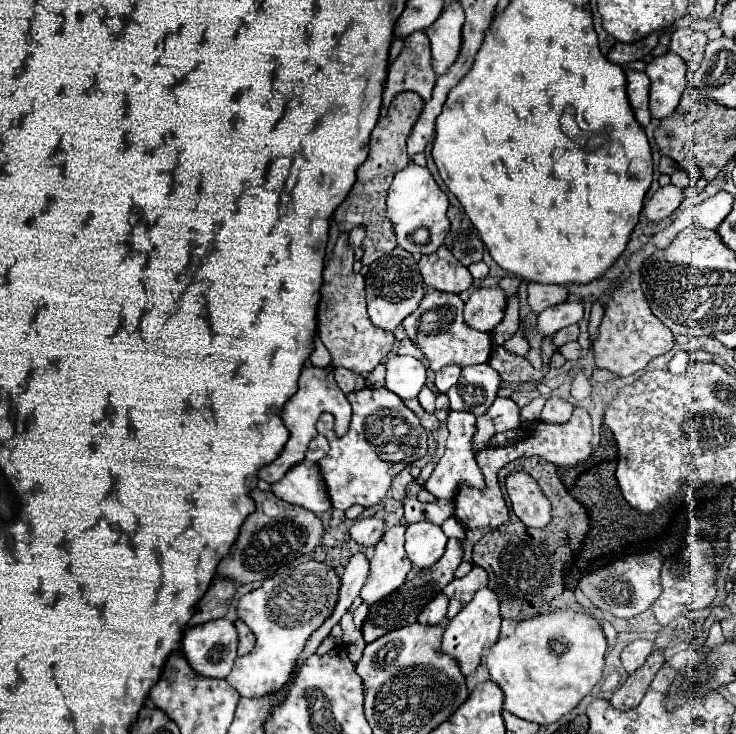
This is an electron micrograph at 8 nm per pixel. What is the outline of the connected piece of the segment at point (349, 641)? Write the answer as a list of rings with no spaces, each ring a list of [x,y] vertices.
[[[345,612],[339,626],[343,628],[343,644],[347,648],[347,654],[351,654],[351,662],[357,662],[363,654],[363,648],[365,648],[365,642],[361,638],[361,632],[357,630],[357,626],[353,624],[353,614],[351,612]]]

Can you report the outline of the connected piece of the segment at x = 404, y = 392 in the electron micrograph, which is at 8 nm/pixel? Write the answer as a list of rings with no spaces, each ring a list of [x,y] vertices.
[[[389,356],[385,360],[385,388],[401,400],[417,398],[425,384],[425,366],[413,356]]]

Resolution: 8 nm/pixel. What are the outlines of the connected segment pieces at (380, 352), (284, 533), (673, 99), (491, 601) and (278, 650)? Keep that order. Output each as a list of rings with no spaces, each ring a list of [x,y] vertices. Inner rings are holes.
[[[339,234],[331,258],[323,270],[317,332],[331,354],[331,366],[347,368],[357,374],[371,372],[379,362],[383,362],[389,356],[391,346],[395,342],[391,332],[375,328],[367,316],[365,280],[361,274],[353,272],[353,250],[347,246],[347,234]]]
[[[251,490],[249,494],[255,500],[255,512],[243,522],[235,544],[217,566],[217,576],[235,584],[249,584],[273,576],[275,570],[301,556],[309,556],[323,536],[321,520],[313,512],[287,504],[275,498],[271,492]]]
[[[663,54],[653,58],[645,74],[651,80],[649,108],[653,118],[661,120],[675,112],[687,86],[687,64],[679,54]]]
[[[481,588],[479,592],[475,592],[473,600],[455,618],[447,622],[443,632],[443,652],[453,656],[459,662],[461,672],[469,676],[479,666],[483,654],[499,640],[499,628],[501,628],[499,598],[493,590]]]
[[[309,560],[281,576],[269,578],[261,588],[245,594],[239,600],[237,616],[255,634],[255,648],[247,656],[235,660],[227,682],[247,698],[259,698],[281,688],[287,682],[295,666],[295,658],[303,650],[311,632],[331,616],[337,594],[339,576],[331,566],[315,560]]]

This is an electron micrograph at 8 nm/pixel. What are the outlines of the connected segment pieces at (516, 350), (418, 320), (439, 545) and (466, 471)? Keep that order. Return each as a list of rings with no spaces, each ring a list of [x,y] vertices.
[[[519,324],[519,330],[503,344],[503,348],[505,348],[507,352],[517,354],[517,356],[527,356],[527,352],[529,352],[529,342],[527,342],[527,336],[523,334],[523,330],[521,330],[521,324]]]
[[[431,292],[425,294],[419,308],[411,312],[403,320],[403,328],[407,332],[407,338],[421,348],[425,358],[429,360],[429,370],[441,370],[449,364],[457,364],[461,368],[473,366],[473,364],[485,364],[491,356],[491,336],[485,332],[471,330],[463,322],[463,300],[457,294],[447,292]]]
[[[421,520],[407,526],[407,558],[421,570],[433,566],[443,556],[445,544],[447,536],[443,534],[441,526],[433,522]]]
[[[449,412],[447,428],[449,428],[449,438],[445,444],[445,454],[439,460],[439,464],[435,466],[431,478],[427,480],[425,490],[435,494],[437,498],[453,498],[459,488],[459,482],[463,482],[463,480],[467,484],[471,484],[473,488],[485,488],[483,474],[479,472],[479,466],[471,452],[471,438],[475,434],[475,416],[471,412]]]

